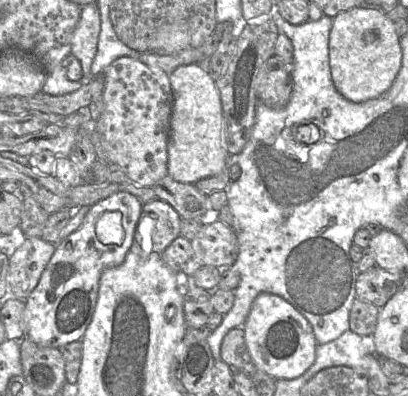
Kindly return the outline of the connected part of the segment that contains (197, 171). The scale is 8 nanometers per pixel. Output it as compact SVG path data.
M187 64L177 67L169 75L169 82L172 92L172 108L169 120L169 133L167 140L167 170L168 174L173 180L181 183L195 184L197 181L215 176L219 174L228 163L229 154L226 150L225 143L223 140L223 114L222 114L222 104L219 95L219 91L216 86L216 80L209 74L205 64Z

